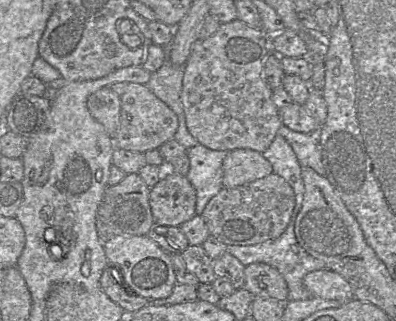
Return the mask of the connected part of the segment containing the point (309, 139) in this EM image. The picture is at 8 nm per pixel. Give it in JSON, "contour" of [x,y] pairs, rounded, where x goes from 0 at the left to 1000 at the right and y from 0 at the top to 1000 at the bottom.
{"contour":[[[712,389],[699,417],[732,449],[763,523],[785,523],[821,548],[808,449],[811,399],[785,414],[760,414]]]}

